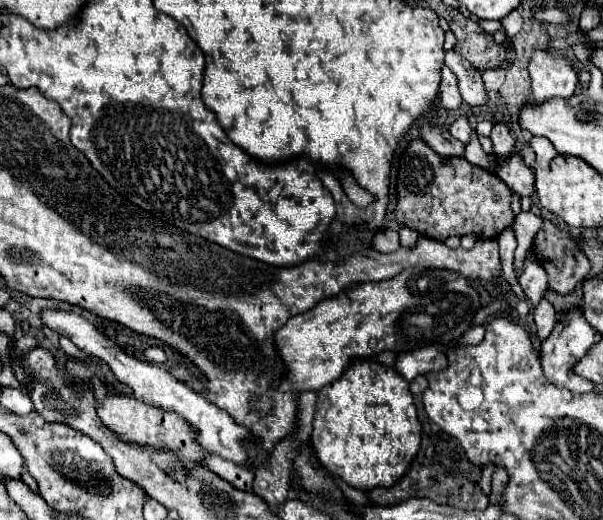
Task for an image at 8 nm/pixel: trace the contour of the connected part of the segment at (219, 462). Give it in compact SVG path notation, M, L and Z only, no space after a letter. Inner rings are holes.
M214 454L206 456L206 464L212 472L216 472L226 482L230 482L234 488L242 488L242 490L252 488L252 470L248 466L234 464L234 462L224 460L220 456L214 456Z

